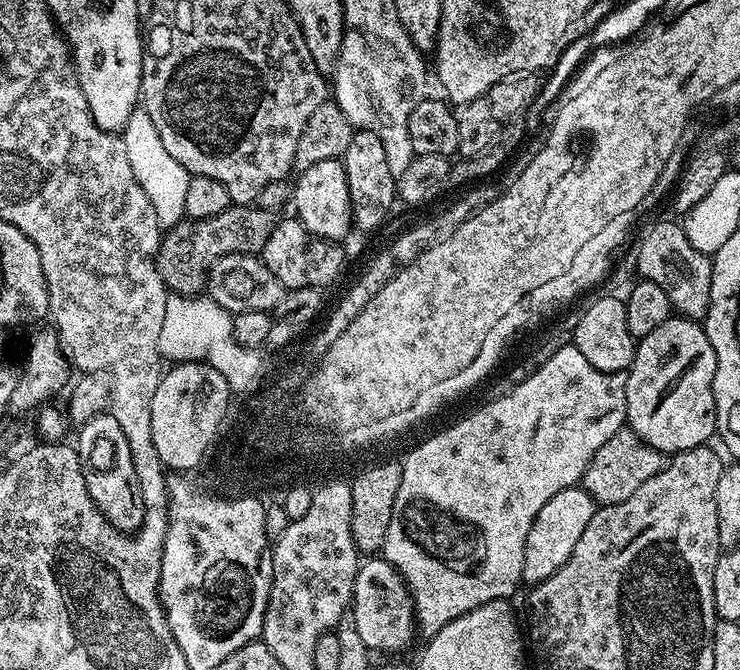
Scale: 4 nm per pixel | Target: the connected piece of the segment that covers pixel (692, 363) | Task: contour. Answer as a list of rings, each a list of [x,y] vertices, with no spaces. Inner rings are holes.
[[[670,318],[658,326],[658,330],[650,330],[650,334],[639,337],[636,345],[636,356],[628,369],[626,382],[627,427],[637,432],[640,439],[646,441],[651,448],[665,454],[685,452],[709,443],[708,440],[717,435],[716,407],[714,406],[714,370],[716,355],[714,346],[710,346],[710,338],[706,338],[703,327],[695,320],[687,318]]]

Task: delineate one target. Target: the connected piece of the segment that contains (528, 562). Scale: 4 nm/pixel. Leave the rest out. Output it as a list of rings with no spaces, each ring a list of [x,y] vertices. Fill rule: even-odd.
[[[583,486],[558,490],[542,510],[538,510],[538,518],[534,518],[534,526],[530,526],[530,534],[526,534],[526,554],[522,558],[521,581],[525,585],[535,586],[542,583],[550,574],[554,574],[574,554],[574,546],[578,546],[578,538],[582,538],[582,530],[590,526],[590,518],[594,518],[598,505],[592,495]]]

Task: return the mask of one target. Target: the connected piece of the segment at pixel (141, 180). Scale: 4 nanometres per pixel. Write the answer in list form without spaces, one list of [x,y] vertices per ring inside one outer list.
[[[143,106],[137,107],[136,112],[130,114],[130,122],[126,122],[122,139],[126,146],[126,154],[130,158],[130,170],[134,170],[134,178],[138,178],[138,186],[142,186],[142,190],[146,190],[146,198],[150,198],[150,206],[154,206],[154,214],[158,218],[161,229],[172,228],[179,220],[185,219],[186,186],[190,186],[190,173],[182,166],[182,162],[176,161],[171,156],[166,150],[166,146],[162,146],[162,138],[158,138],[154,118],[150,118],[150,114]]]

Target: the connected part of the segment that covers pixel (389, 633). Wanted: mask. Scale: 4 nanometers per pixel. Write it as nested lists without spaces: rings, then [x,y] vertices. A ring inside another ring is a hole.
[[[383,558],[365,559],[356,571],[350,615],[359,637],[370,650],[376,651],[377,648],[380,652],[400,652],[411,642],[412,636],[417,635],[416,608],[412,604],[412,596],[404,585],[403,576]]]

